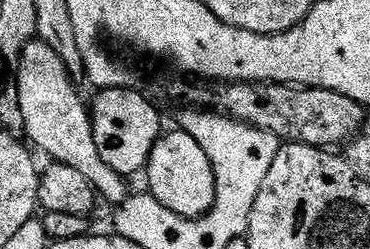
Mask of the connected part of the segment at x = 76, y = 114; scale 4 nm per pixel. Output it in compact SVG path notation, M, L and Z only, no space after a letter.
M40 39L28 41L21 52L21 60L16 62L17 105L21 108L21 121L25 124L28 144L34 150L42 149L58 165L75 167L83 179L87 179L98 194L101 193L112 203L125 200L126 182L99 155L95 147L93 119L87 101L77 94L73 86L74 74L63 63L61 56Z

